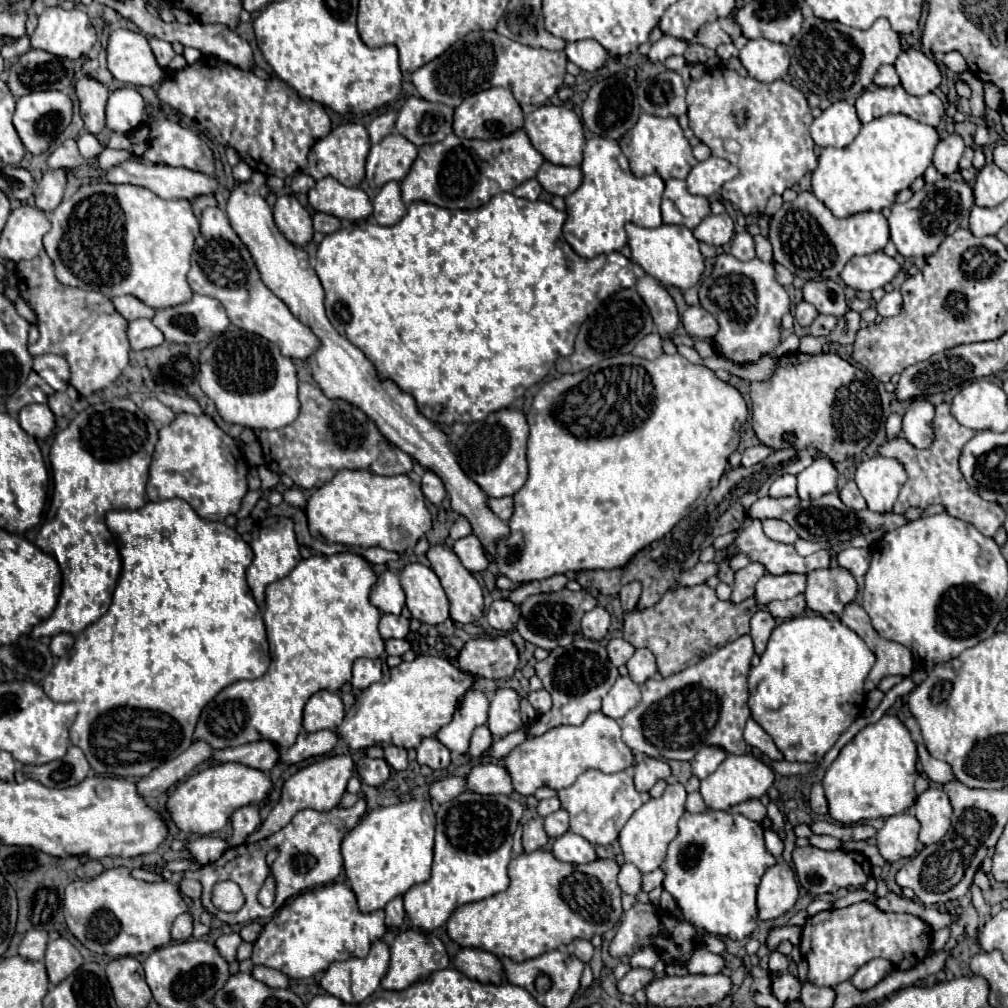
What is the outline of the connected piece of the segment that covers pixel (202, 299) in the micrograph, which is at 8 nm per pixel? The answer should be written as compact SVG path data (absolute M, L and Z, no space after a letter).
M194 294L192 300L188 300L186 304L156 310L156 316L152 318L152 322L162 330L166 340L172 340L178 344L210 342L210 340L214 340L214 336L220 336L230 324L222 304L218 304L218 300L214 300L210 296L200 296L200 294Z

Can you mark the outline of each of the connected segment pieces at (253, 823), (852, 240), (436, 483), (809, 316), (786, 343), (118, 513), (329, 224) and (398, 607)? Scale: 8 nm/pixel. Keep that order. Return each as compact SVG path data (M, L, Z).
M244 806L244 808L234 810L234 814L230 816L230 822L234 828L234 834L232 834L228 844L238 846L246 840L248 834L252 834L256 830L256 826L260 824L260 816L258 816L256 806Z
M800 192L794 202L784 202L782 208L772 216L768 240L774 248L774 262L788 268L794 276L800 276L804 280L826 280L836 278L852 256L882 250L888 242L888 236L890 236L888 220L884 218L882 212L858 212L848 218L836 218L812 192Z
M426 470L426 474L422 476L422 492L432 504L440 504L444 500L444 496L446 496L442 480L430 470Z
M798 302L796 304L796 310L794 310L794 320L796 322L800 322L802 326L810 326L812 324L812 320L816 318L816 314L818 314L818 310L810 304L810 302Z
M795 334L790 335L787 339L782 341L772 352L771 356L781 357L784 354L797 352L799 347L799 337Z
M182 498L146 502L140 510L112 510L106 514L106 524L112 530L116 546L122 556L122 576L118 580L112 604L100 620L96 620L94 624L90 624L86 630L82 630L76 636L76 644L70 650L70 658L68 658L66 666L54 666L52 672L46 676L42 688L50 696L50 700L78 702L84 706L80 710L80 716L70 726L70 742L84 752L86 760L90 762L90 766L96 774L138 780L142 776L148 776L154 768L158 768L158 764L164 764L166 760L180 756L192 744L192 734L194 734L202 708L224 686L230 686L238 680L260 678L268 670L270 652L268 652L268 644L266 644L262 612L258 610L254 596L250 596L250 588L246 584L246 568L252 564L254 554L252 554L252 548L242 540L242 536L234 528L230 528L222 522L210 522L210 520L200 518L192 510L192 506L186 504Z
M316 212L314 214L314 230L316 232L322 232L322 234L332 234L340 228L340 220L336 216L330 216L330 214L322 214L322 212Z
M382 572L378 576L378 582L374 584L370 592L370 602L380 610L380 612L392 612L400 614L404 608L404 590L400 586L400 580L394 572Z

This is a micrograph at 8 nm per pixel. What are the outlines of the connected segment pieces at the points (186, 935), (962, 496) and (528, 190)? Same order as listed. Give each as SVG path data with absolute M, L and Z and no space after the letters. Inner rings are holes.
M184 912L182 916L176 918L176 922L174 922L174 926L172 926L172 938L178 940L178 942L190 940L190 938L192 938L192 926L194 926L192 914L190 914L190 912Z
M942 402L936 406L936 416L934 416L932 428L934 428L934 444L930 444L930 448L924 448L924 450L914 448L902 436L886 438L886 442L878 446L878 452L882 456L896 458L906 468L906 474L908 474L908 482L900 490L900 496L894 504L894 512L902 514L908 508L924 510L926 506L942 504L946 514L974 524L984 536L994 536L996 530L1006 520L1004 506L998 502L986 502L976 492L972 492L970 486L966 484L960 468L958 468L958 458L960 458L962 448L976 432L970 428L964 428L962 424L958 424L958 420L954 420L948 402Z
M532 178L532 180L524 182L524 184L520 184L520 186L514 190L514 196L522 196L522 198L528 198L528 200L538 200L540 192L542 192L542 186L538 184L536 178Z

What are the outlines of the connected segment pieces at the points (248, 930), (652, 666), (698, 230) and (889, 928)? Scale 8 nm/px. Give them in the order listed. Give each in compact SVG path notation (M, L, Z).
M248 922L242 930L240 930L240 936L242 940L246 942L254 942L258 938L258 932L262 932L262 924L260 922Z
M640 648L628 660L628 674L636 684L644 684L648 678L656 674L656 658L648 648Z
M718 214L718 216L706 216L696 228L694 228L694 238L706 244L714 246L724 246L732 240L734 236L734 222L728 214Z
M870 902L832 908L810 916L802 928L800 954L808 962L808 982L814 986L838 986L872 958L886 958L898 970L922 962L930 948L932 928L914 914L882 912Z

